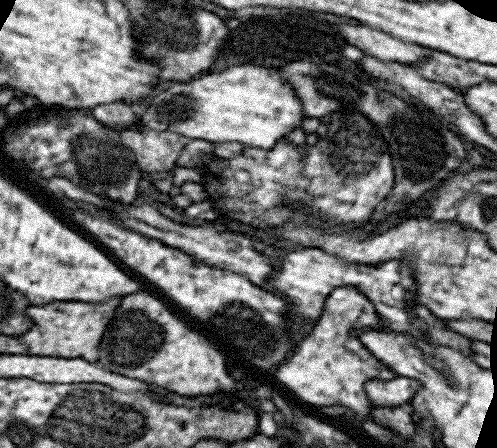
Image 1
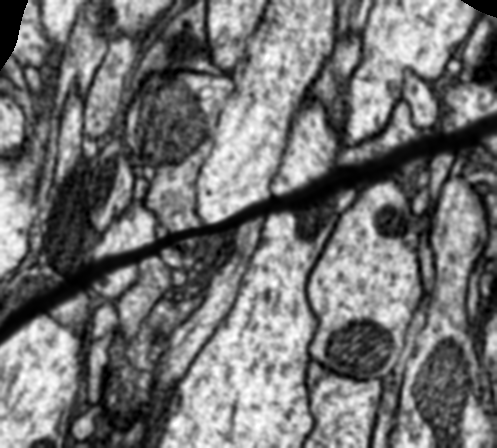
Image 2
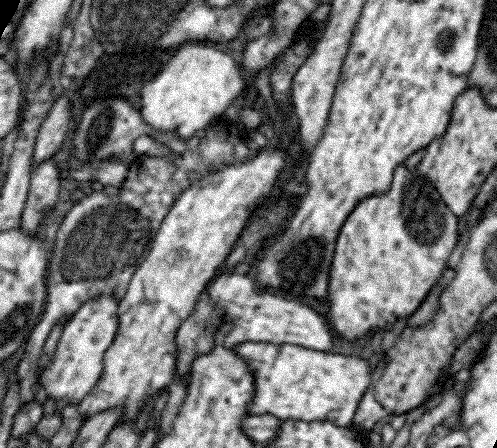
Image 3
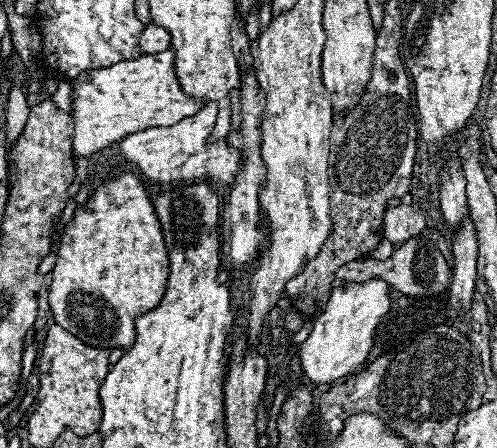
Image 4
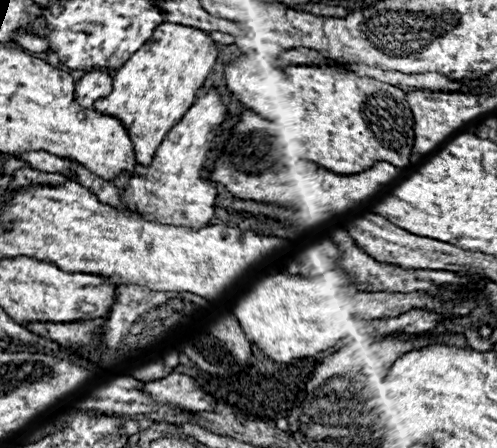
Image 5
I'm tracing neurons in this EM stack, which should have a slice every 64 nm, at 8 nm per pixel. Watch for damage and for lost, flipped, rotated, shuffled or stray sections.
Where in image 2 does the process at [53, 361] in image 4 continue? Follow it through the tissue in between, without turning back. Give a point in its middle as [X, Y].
[345, 411]

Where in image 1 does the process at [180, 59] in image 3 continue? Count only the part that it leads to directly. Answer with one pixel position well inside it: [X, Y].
[240, 104]

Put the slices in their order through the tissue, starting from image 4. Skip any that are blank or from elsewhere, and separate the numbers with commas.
4, 3, 5, 2, 1

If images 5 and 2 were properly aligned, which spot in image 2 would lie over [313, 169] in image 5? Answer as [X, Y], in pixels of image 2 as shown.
[311, 258]

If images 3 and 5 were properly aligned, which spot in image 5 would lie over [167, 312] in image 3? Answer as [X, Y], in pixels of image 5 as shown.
[145, 237]

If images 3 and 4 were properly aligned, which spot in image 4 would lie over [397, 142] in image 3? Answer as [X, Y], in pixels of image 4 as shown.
[142, 359]

